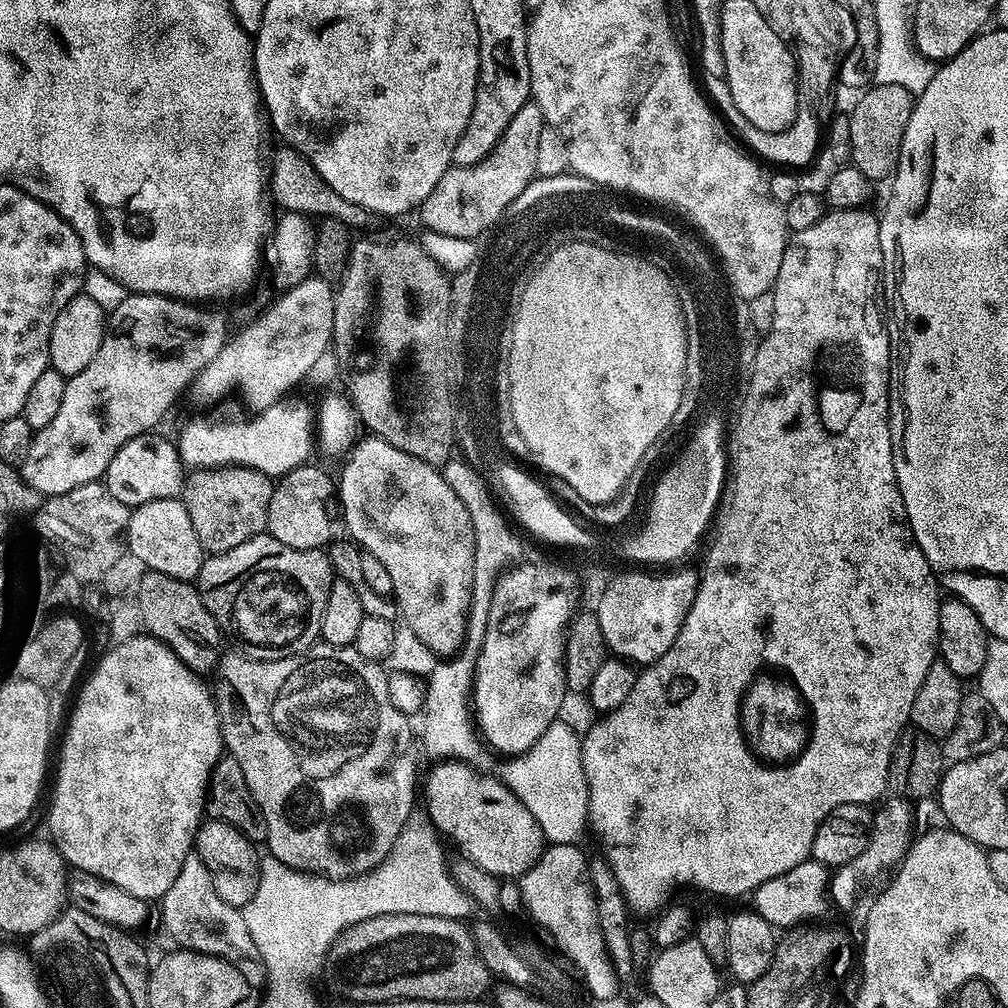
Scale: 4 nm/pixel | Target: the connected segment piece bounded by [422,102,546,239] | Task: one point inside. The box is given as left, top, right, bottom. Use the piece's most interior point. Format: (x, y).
(469, 199)

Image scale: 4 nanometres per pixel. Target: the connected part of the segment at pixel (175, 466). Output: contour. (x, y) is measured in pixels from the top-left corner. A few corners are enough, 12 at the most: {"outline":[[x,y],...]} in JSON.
{"outline":[[160,434],[114,454],[108,489],[123,504],[171,500],[184,490],[180,451]]}

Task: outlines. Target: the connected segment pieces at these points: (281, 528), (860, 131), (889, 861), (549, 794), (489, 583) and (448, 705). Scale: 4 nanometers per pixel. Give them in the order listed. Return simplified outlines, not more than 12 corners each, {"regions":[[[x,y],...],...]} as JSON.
{"regions":[[[316,462],[275,481],[267,535],[331,545],[334,480]],[[873,83],[847,113],[851,167],[887,181],[914,96]],[[913,805],[877,807],[862,854],[831,873],[828,895],[852,908],[914,839]],[[557,722],[500,781],[549,845],[589,827],[581,733]],[[464,460],[443,465],[474,526],[467,643],[479,646],[496,582],[521,559],[520,540]],[[477,653],[441,659],[426,682],[424,748],[476,762]]]}

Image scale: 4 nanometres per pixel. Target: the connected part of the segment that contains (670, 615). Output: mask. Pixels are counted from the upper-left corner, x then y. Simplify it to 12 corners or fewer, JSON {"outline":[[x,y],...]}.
{"outline":[[692,576],[623,577],[599,593],[613,657],[649,666],[696,597]]}

